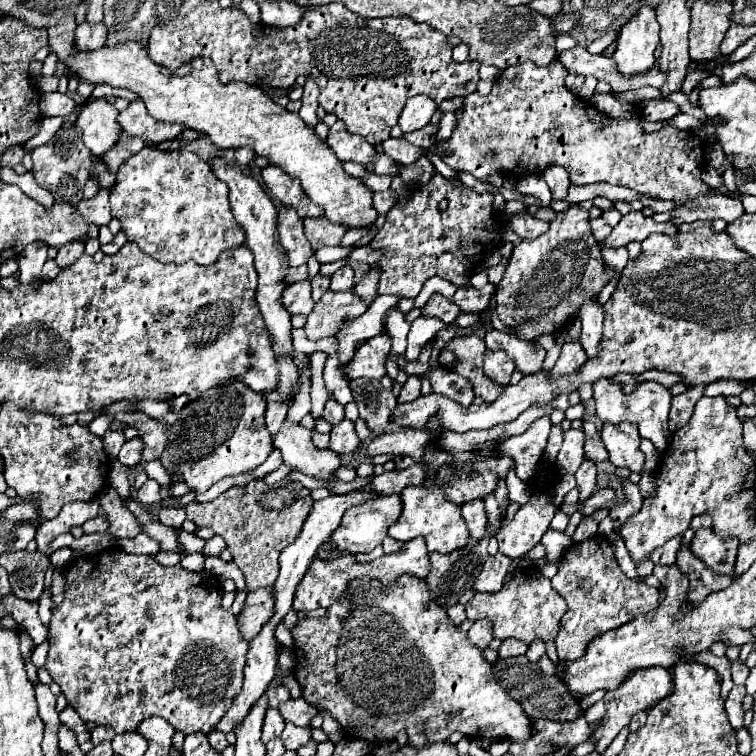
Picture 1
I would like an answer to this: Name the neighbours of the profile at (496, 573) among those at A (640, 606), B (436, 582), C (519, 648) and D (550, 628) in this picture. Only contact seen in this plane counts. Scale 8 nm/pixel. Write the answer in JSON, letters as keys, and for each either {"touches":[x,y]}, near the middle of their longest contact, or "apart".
{"A":"apart","B":{"touches":[479,571]},"C":"apart","D":{"touches":[492,592]}}

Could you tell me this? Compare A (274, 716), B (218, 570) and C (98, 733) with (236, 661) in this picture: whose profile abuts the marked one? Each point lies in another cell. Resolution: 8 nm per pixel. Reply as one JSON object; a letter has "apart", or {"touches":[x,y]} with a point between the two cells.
{"A":"apart","B":{"touches":[212,577]},"C":{"touches":[108,726]}}

